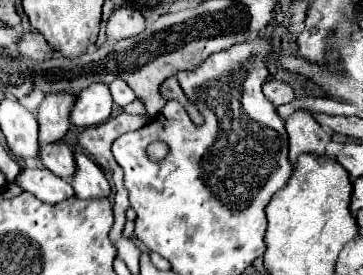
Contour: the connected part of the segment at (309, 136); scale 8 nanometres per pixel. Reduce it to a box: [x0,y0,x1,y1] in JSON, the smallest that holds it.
[284,110,330,164]

